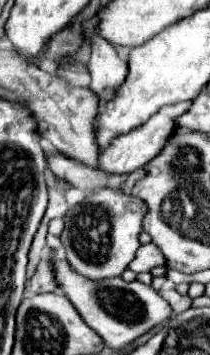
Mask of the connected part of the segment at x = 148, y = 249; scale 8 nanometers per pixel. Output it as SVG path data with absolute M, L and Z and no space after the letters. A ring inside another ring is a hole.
M145 244L137 250L133 262L129 264L129 268L133 272L149 272L151 268L155 266L165 266L165 260L163 260L163 254L159 252L159 248L155 248L153 244Z

